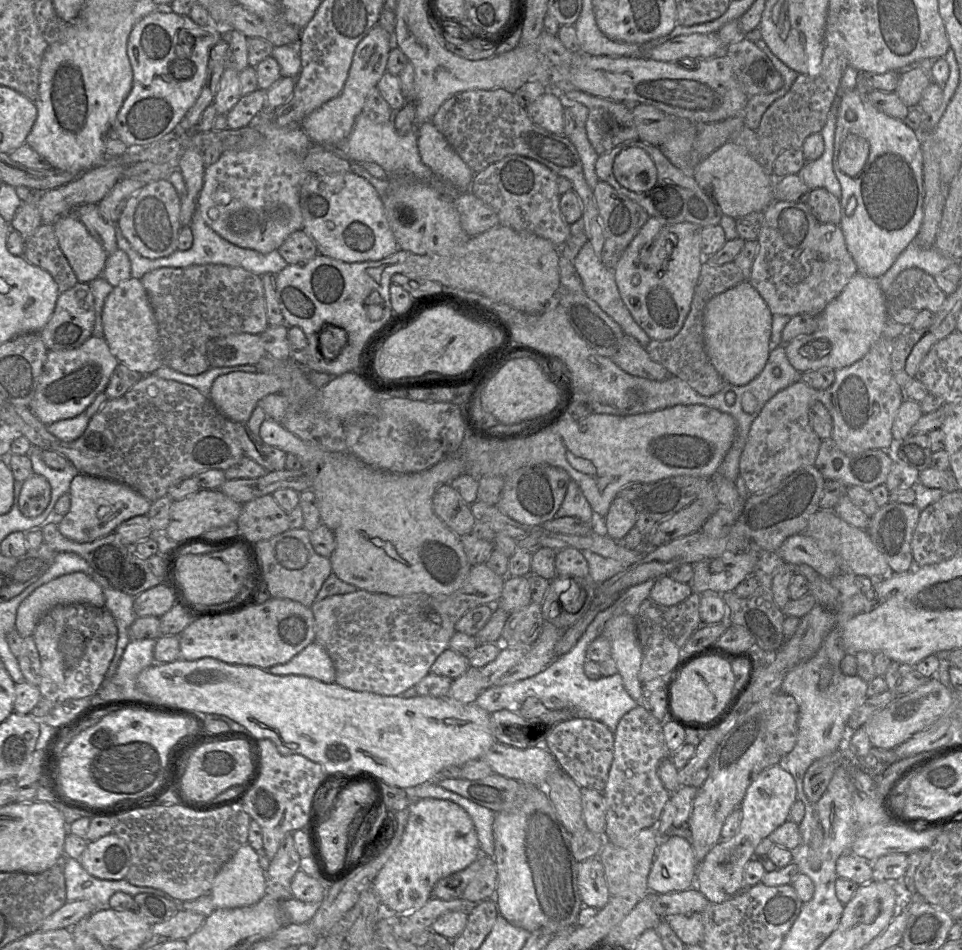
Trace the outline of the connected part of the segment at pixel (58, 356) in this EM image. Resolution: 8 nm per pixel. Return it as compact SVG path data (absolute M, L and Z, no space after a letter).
M91 336L80 347L72 350L48 350L30 405L31 411L45 426L78 416L92 404L98 394L104 392L118 364L119 361L103 337Z

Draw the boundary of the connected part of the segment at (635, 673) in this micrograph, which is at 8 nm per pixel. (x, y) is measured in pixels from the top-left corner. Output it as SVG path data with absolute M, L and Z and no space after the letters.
M629 614L611 618L606 622L602 635L611 643L611 658L616 663L626 691L639 702L642 695L639 679L642 649L637 637L635 618Z

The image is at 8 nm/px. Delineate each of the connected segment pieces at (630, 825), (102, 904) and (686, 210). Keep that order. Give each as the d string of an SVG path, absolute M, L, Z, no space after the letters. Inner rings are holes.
M642 705L620 719L614 732L613 761L602 792L606 806L604 833L612 844L626 848L642 829L656 827L671 794L661 782L657 768L660 761L670 754L665 743L663 722Z
M70 857L66 858L64 877L67 902L87 900L93 905L94 910L109 909L110 897L116 892L127 893L133 897L138 894L158 895L173 901L179 911L182 909L183 901L175 899L163 891L150 887L134 886L125 879L98 879L85 871L77 860Z
M641 140L623 142L614 147L610 152L599 155L595 171L599 181L611 185L617 192L627 196L632 201L645 209L650 217L657 217L668 223L691 222L701 227L717 225L723 215L720 207L717 207L712 200L703 192L693 176L688 176L675 167L662 153L659 147L645 143ZM628 147L643 149L652 158L657 169L657 182L655 186L646 192L633 192L622 186L615 178L613 164L616 156Z

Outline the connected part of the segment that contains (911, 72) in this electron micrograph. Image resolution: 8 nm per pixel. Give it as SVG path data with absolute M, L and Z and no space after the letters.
M917 66L900 72L900 78L895 93L902 102L909 108L918 108L923 90L933 82L930 72Z

